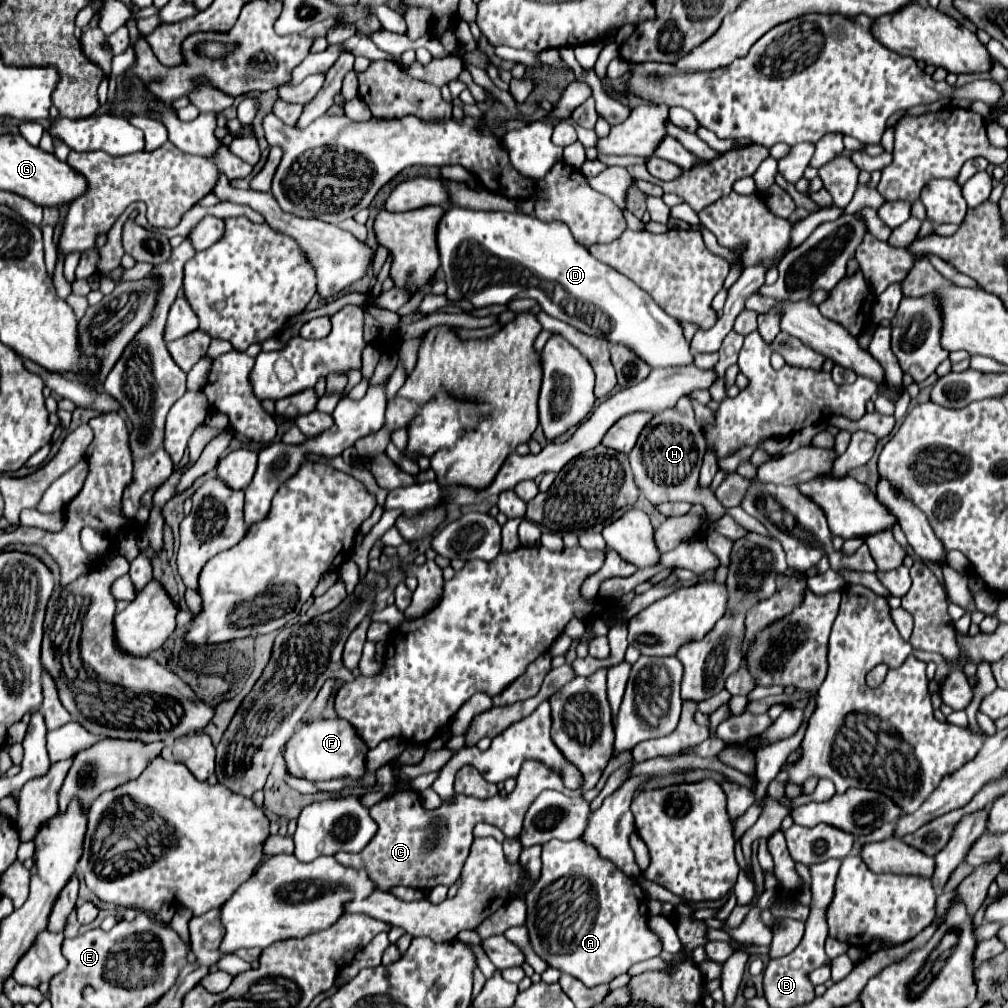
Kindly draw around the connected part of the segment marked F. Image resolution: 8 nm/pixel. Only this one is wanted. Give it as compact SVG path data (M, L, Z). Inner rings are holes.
M315 719L303 725L291 741L285 745L285 761L291 775L303 777L307 781L325 781L325 779L339 779L351 777L359 781L367 775L367 745L359 737L357 729L351 727L349 721L343 719Z

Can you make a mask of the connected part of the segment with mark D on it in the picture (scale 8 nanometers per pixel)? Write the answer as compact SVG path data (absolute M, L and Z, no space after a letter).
M451 205L437 227L437 247L449 301L469 301L479 309L507 305L519 297L535 299L547 315L587 335L603 337L605 333L609 343L627 345L651 367L693 365L681 323L655 305L651 295L631 279L591 257L561 221L543 223L517 213L471 211Z

